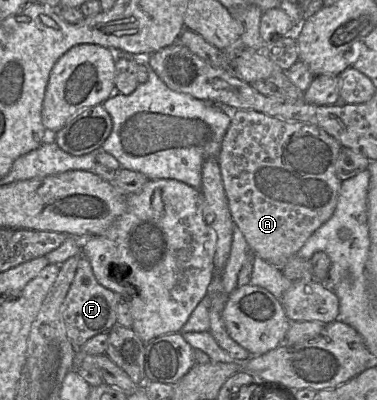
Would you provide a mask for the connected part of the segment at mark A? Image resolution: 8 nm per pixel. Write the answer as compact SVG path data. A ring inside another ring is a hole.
M254 110L231 112L231 123L223 138L217 161L231 217L236 227L243 233L255 256L259 256L272 265L282 265L288 258L296 255L307 239L332 216L337 205L342 182L335 172L335 163L341 147L336 139L321 128L309 123L286 121Z

